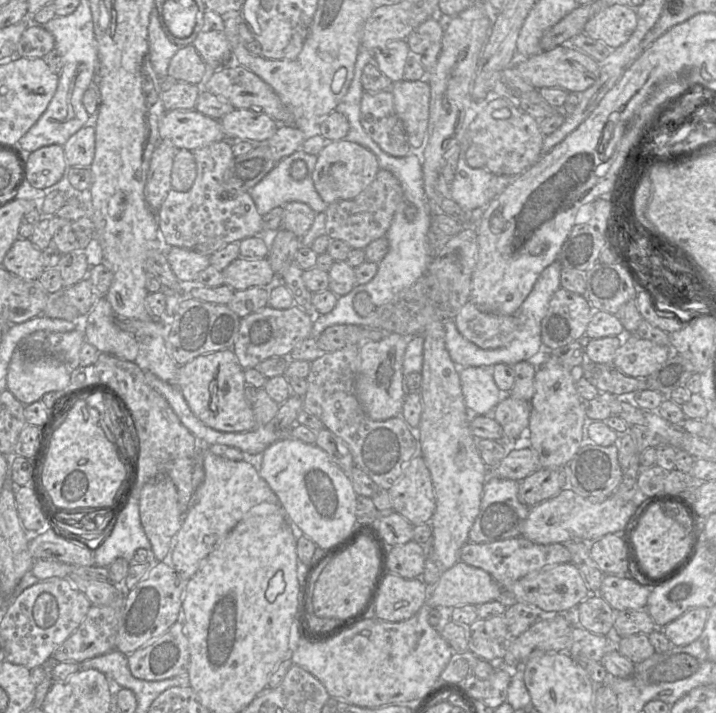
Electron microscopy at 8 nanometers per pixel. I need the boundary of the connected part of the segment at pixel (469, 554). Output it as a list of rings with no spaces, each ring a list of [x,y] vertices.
[[[518,536],[490,543],[472,543],[469,541],[460,550],[460,561],[486,571],[504,590],[532,572],[571,562],[571,555],[563,543],[537,544],[523,536]]]

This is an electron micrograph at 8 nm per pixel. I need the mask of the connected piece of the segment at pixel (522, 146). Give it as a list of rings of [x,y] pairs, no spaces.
[[[494,98],[491,100],[472,121],[469,131],[472,144],[480,147],[486,156],[485,168],[495,175],[520,176],[542,156],[542,145],[545,136],[539,129],[539,120],[521,112],[504,98]]]

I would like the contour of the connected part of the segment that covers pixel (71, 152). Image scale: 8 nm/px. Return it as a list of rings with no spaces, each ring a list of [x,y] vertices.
[[[90,123],[63,145],[67,165],[69,167],[90,167],[95,155],[95,127]]]

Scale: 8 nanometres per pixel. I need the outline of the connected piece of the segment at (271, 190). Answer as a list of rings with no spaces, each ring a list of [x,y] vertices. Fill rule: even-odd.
[[[299,149],[293,154],[280,160],[277,165],[261,181],[259,181],[253,188],[248,191],[255,203],[258,213],[261,216],[264,216],[276,207],[284,207],[284,205],[289,202],[305,203],[310,206],[315,211],[315,213],[317,213],[311,228],[300,239],[300,247],[310,247],[319,236],[326,234],[325,211],[328,204],[322,200],[317,190],[315,189],[313,182],[313,172],[317,163],[317,159],[317,155],[310,155],[304,152],[302,149]],[[297,160],[305,161],[308,166],[307,176],[303,180],[299,181],[294,180],[290,175],[290,168],[293,162]]]

